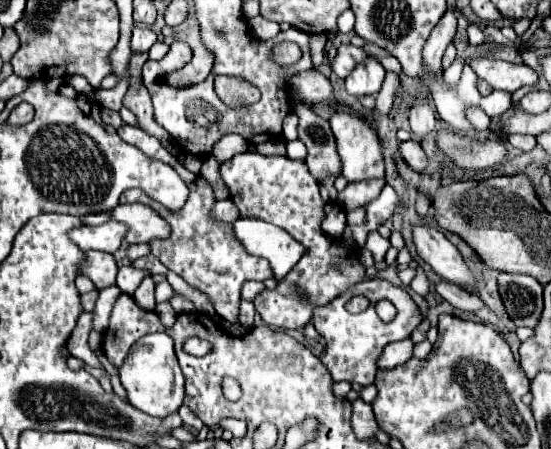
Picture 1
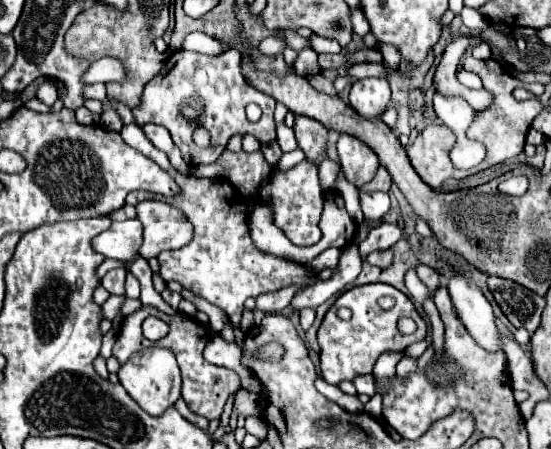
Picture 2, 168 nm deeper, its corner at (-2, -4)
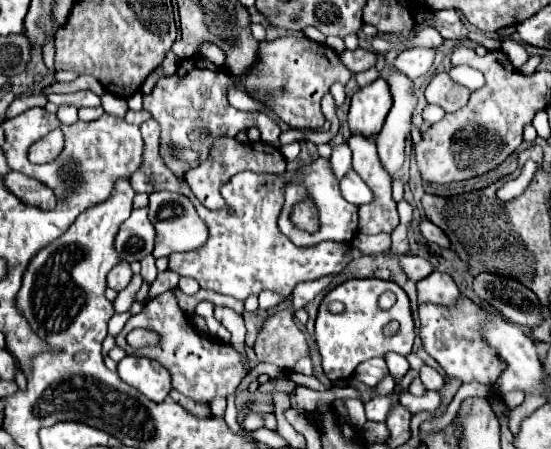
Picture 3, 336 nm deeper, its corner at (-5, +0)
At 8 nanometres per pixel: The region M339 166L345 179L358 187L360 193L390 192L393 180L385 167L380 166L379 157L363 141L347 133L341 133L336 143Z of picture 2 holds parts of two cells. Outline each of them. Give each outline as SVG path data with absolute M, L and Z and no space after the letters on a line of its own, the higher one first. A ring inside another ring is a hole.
M341 133L336 148L341 172L349 183L359 188L372 181L379 170L380 161L370 147L356 137Z
M379 166L379 170L372 181L358 188L360 193L390 192L393 180L385 167Z

